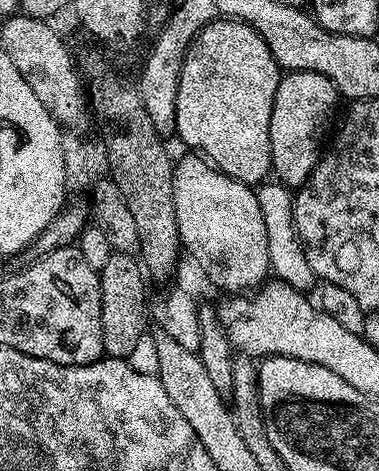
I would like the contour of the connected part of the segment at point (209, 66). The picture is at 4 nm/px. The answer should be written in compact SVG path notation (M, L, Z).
M216 18L209 22L193 40L188 51L184 53L184 63L180 66L180 81L178 82L178 98L176 99L176 131L175 135L185 144L185 149L199 154L205 160L211 162L221 172L230 178L249 186L259 185L269 179L272 170L272 155L270 154L270 114L274 110L274 94L278 94L278 82L282 75L282 69L276 63L276 59L270 54L266 42L252 27L235 18Z

